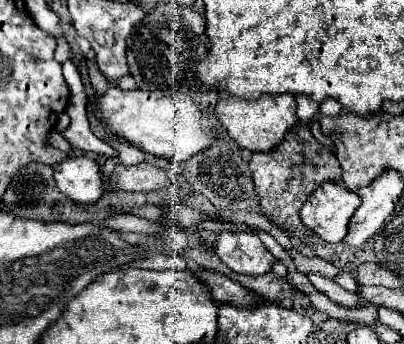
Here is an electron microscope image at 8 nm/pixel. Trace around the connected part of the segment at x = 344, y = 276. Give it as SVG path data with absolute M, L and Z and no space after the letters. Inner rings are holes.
M342 270L334 280L336 280L336 284L342 286L344 290L348 290L348 292L356 292L356 286L358 286L358 284L356 284L356 278L352 276L352 272Z

